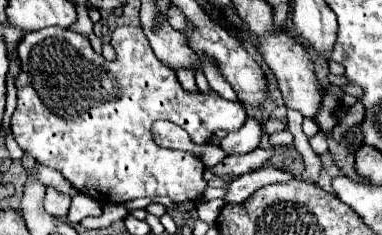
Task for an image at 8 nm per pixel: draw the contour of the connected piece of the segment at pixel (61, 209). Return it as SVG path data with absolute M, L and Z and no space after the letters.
M47 188L47 194L45 194L45 210L49 214L59 216L59 218L65 218L69 212L69 206L71 206L71 198L69 196L59 194L53 188Z

